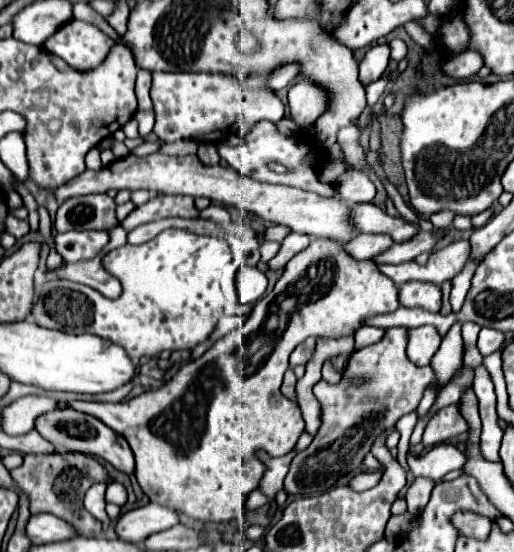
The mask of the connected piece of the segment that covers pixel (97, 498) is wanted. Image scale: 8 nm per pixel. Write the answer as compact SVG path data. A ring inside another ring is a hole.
M97 482L93 484L85 494L85 508L103 524L110 524L110 519L105 514L105 484Z

